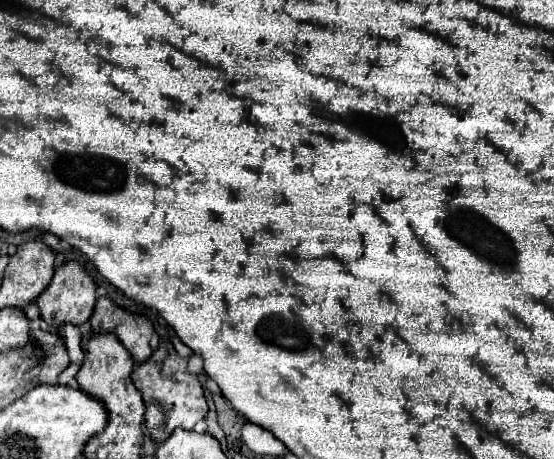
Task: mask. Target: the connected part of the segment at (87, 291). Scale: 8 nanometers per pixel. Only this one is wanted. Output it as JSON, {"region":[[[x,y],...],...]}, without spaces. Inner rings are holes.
{"region":[[[66,262],[60,268],[56,268],[50,286],[36,300],[42,320],[52,328],[58,328],[62,324],[88,322],[94,310],[94,302],[96,302],[96,284],[78,262]]]}

